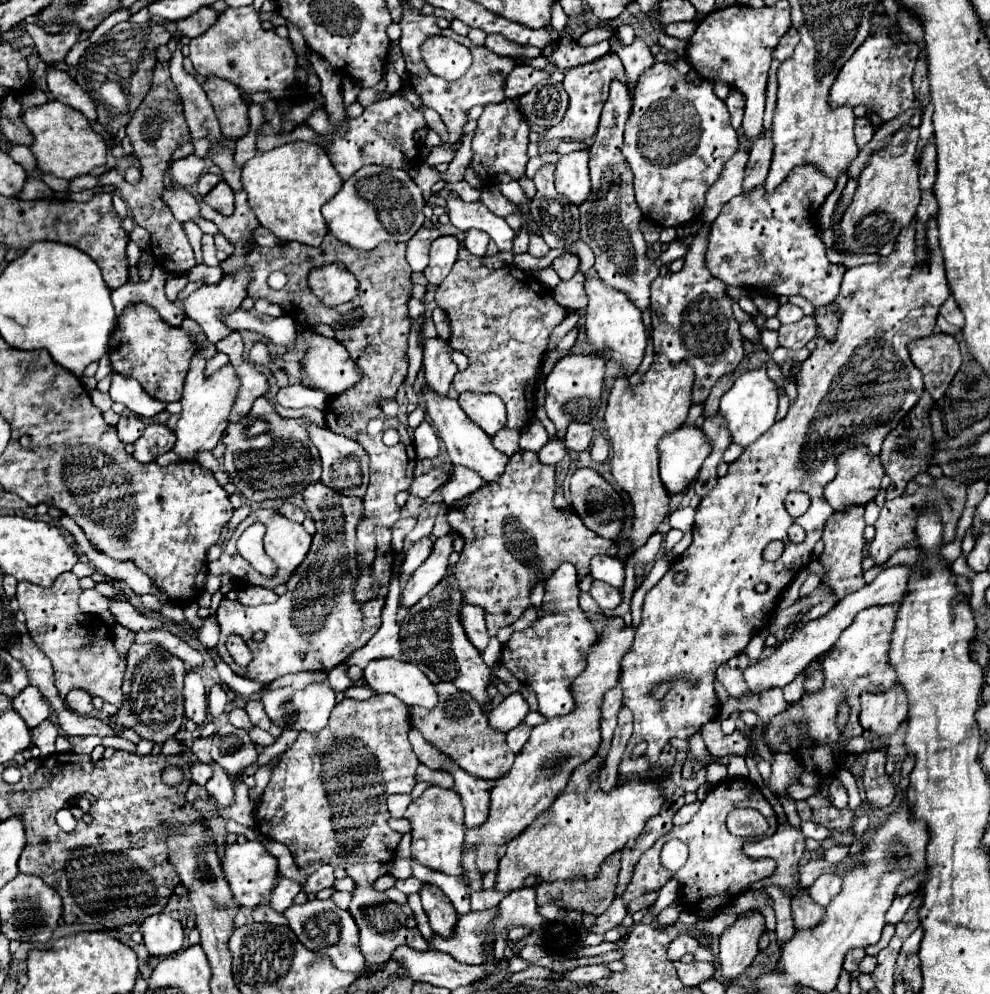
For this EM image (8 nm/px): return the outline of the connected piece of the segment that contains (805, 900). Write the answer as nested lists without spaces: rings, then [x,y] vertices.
[[[801,890],[797,892],[797,896],[793,896],[793,920],[795,920],[795,928],[797,930],[809,930],[813,926],[817,926],[821,922],[821,918],[825,916],[825,908],[821,908],[817,902],[813,902],[813,898]]]

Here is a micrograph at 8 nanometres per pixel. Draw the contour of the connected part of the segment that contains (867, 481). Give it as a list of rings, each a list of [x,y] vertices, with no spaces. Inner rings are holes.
[[[851,446],[837,458],[837,476],[825,486],[825,498],[835,510],[845,500],[867,504],[877,496],[883,476],[877,454],[869,454],[865,446]]]

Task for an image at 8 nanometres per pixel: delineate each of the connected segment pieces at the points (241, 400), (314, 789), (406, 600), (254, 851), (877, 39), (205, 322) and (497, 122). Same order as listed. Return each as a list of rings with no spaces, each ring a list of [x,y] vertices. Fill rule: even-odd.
[[[237,358],[237,360],[231,360],[231,364],[237,368],[237,376],[241,376],[241,388],[229,420],[241,422],[249,414],[249,408],[253,406],[253,402],[269,392],[269,382],[267,382],[267,376],[247,360]]]
[[[375,694],[375,696],[371,696],[369,700],[363,700],[363,702],[345,698],[341,704],[337,704],[337,706],[333,708],[331,718],[329,718],[329,724],[327,724],[321,732],[315,732],[315,734],[311,734],[311,732],[301,732],[299,738],[297,738],[297,742],[295,742],[287,752],[281,754],[281,760],[279,760],[279,764],[273,768],[273,776],[271,776],[271,780],[269,780],[269,784],[267,784],[263,796],[261,796],[261,802],[257,804],[257,810],[255,810],[255,822],[257,822],[259,832],[261,832],[263,836],[275,840],[275,842],[281,842],[281,844],[289,846],[295,864],[297,864],[299,868],[303,868],[307,874],[311,874],[313,864],[317,864],[317,862],[323,864],[323,862],[329,860],[329,856],[333,856],[333,850],[327,850],[327,848],[325,848],[327,844],[329,844],[329,846],[337,846],[337,850],[341,850],[339,860],[341,860],[341,856],[349,850],[349,854],[351,854],[351,852],[361,852],[361,856],[373,856],[373,860],[381,862],[381,864],[391,862],[391,860],[395,858],[395,848],[397,848],[397,844],[401,842],[401,834],[389,828],[387,798],[389,798],[391,794],[411,794],[411,790],[413,790],[413,786],[415,786],[415,768],[419,766],[419,762],[415,760],[415,752],[413,752],[413,748],[411,748],[411,744],[409,744],[409,738],[407,738],[409,728],[411,728],[411,726],[409,726],[409,712],[407,712],[407,706],[401,704],[401,700],[397,700],[393,694]]]
[[[451,532],[451,534],[441,536],[441,538],[435,540],[433,554],[407,580],[407,584],[405,584],[403,589],[401,606],[411,608],[413,604],[417,604],[445,576],[447,560],[449,560],[449,554],[453,552],[453,540],[455,540],[455,536],[457,534]]]
[[[259,840],[245,842],[245,844],[231,844],[225,850],[223,872],[225,872],[225,878],[227,878],[229,886],[231,886],[231,892],[233,892],[233,898],[237,900],[237,904],[253,910],[259,904],[263,904],[263,898],[269,896],[269,892],[275,886],[277,858],[271,856]]]
[[[879,26],[877,32],[869,36],[841,68],[831,88],[829,102],[833,104],[833,108],[841,104],[849,104],[849,106],[865,104],[867,110],[873,110],[873,114],[879,116],[881,120],[885,122],[893,120],[901,112],[915,106],[911,76],[913,76],[917,56],[919,56],[917,44],[901,44],[901,42],[897,44],[889,38],[889,28]]]
[[[243,268],[234,276],[223,277],[217,284],[201,286],[183,300],[187,316],[201,326],[211,344],[217,344],[221,338],[231,334],[229,328],[217,320],[217,312],[221,312],[221,308],[225,308],[225,312],[229,312],[229,308],[239,308],[247,298],[251,279],[252,269]]]
[[[511,100],[501,104],[489,104],[477,122],[477,136],[473,138],[475,156],[469,166],[475,168],[477,176],[487,184],[491,182],[495,184],[497,176],[503,172],[513,178],[521,178],[525,172],[525,164],[529,160],[527,144],[529,144],[529,122],[519,112],[519,108]]]

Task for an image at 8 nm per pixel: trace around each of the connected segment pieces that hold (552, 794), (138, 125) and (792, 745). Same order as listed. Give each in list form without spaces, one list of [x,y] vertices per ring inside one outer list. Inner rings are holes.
[[[607,618],[607,626],[603,630],[603,636],[599,636],[597,644],[593,644],[589,658],[587,658],[587,668],[585,672],[575,680],[573,684],[573,694],[577,700],[577,708],[573,714],[559,716],[559,718],[549,718],[545,724],[535,726],[531,732],[529,742],[523,746],[523,750],[517,754],[515,764],[509,774],[503,778],[495,780],[495,786],[491,788],[491,812],[489,820],[479,826],[471,828],[465,832],[465,840],[473,846],[477,852],[477,868],[481,872],[487,870],[497,870],[499,860],[497,860],[497,850],[513,840],[523,828],[527,828],[541,812],[553,804],[557,794],[565,788],[571,772],[581,764],[587,762],[597,754],[597,748],[601,744],[601,702],[603,694],[613,688],[619,682],[621,674],[621,658],[625,652],[629,652],[633,644],[633,634],[635,630],[629,626],[623,626],[623,618]],[[553,754],[567,754],[565,760],[557,760],[553,768],[543,768],[543,762],[553,756]],[[559,768],[561,772],[553,774],[553,770]]]
[[[157,62],[155,72],[153,72],[153,84],[139,108],[135,110],[133,118],[127,124],[127,136],[131,138],[133,152],[139,156],[141,162],[141,182],[139,184],[127,184],[123,176],[117,174],[117,170],[105,170],[103,174],[83,174],[75,176],[75,180],[69,180],[69,192],[81,192],[87,188],[97,188],[97,184],[105,186],[115,186],[121,192],[121,198],[127,202],[131,208],[133,220],[143,226],[151,234],[151,252],[155,256],[155,262],[163,266],[165,272],[189,272],[197,262],[193,256],[193,248],[185,236],[183,224],[175,220],[175,216],[169,212],[165,202],[161,200],[163,192],[163,174],[171,162],[173,152],[183,144],[191,142],[189,128],[185,124],[183,108],[181,108],[181,98],[177,90],[173,88],[173,82],[169,78],[169,62]]]
[[[900,603],[871,606],[861,610],[853,624],[841,634],[837,640],[835,648],[829,650],[829,654],[821,656],[823,662],[823,672],[825,672],[825,686],[823,690],[815,694],[807,694],[793,706],[789,706],[783,714],[777,714],[769,726],[765,726],[764,734],[768,746],[775,751],[786,753],[796,752],[803,760],[807,768],[817,766],[819,774],[835,774],[839,768],[841,756],[839,748],[835,744],[841,738],[853,738],[861,736],[863,728],[859,724],[859,694],[863,690],[869,692],[885,692],[887,688],[893,686],[893,668],[889,666],[889,650],[891,650],[891,634],[893,634],[893,624],[897,620],[897,612]],[[841,700],[847,700],[851,704],[851,720],[843,732],[837,730],[835,718],[837,718],[837,706]],[[801,728],[809,730],[807,740],[801,742],[799,734]]]

